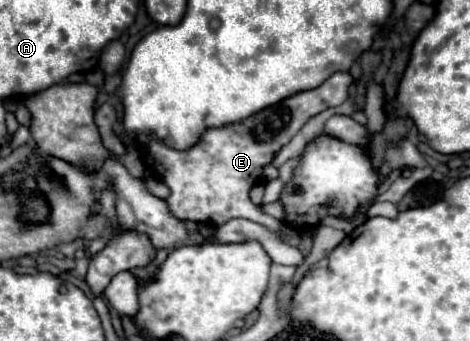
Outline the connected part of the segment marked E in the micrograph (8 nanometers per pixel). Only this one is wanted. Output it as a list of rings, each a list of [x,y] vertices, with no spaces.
[[[348,72],[332,74],[322,86],[306,92],[298,92],[284,102],[278,102],[270,108],[260,110],[258,114],[246,118],[240,124],[232,124],[226,128],[210,128],[202,136],[202,140],[190,150],[172,150],[160,142],[148,142],[148,154],[154,160],[156,170],[160,172],[164,184],[170,188],[170,196],[166,198],[170,212],[176,218],[222,226],[234,218],[246,218],[258,222],[270,230],[280,228],[280,220],[262,212],[260,206],[252,204],[250,188],[262,180],[262,172],[268,164],[272,164],[274,156],[280,152],[284,144],[292,140],[292,136],[310,120],[330,106],[340,106],[348,98],[348,86],[354,78]]]

